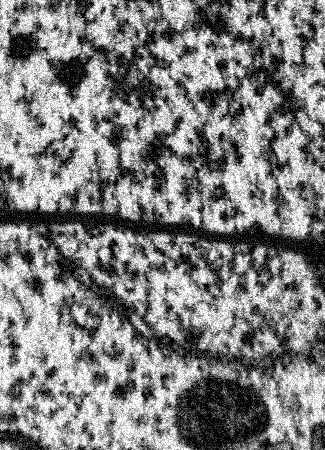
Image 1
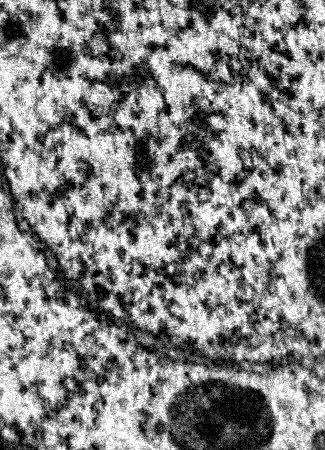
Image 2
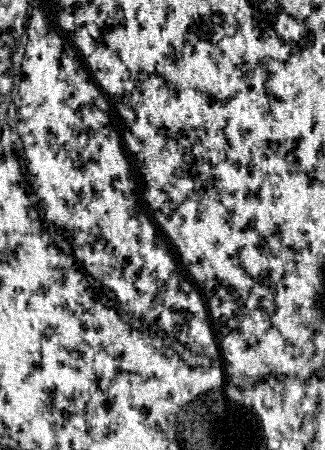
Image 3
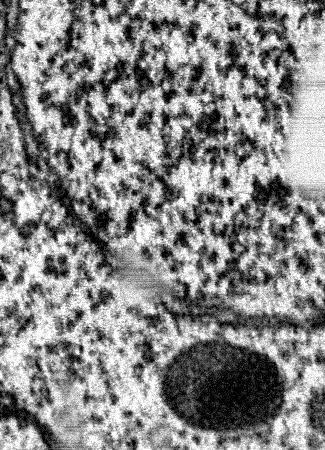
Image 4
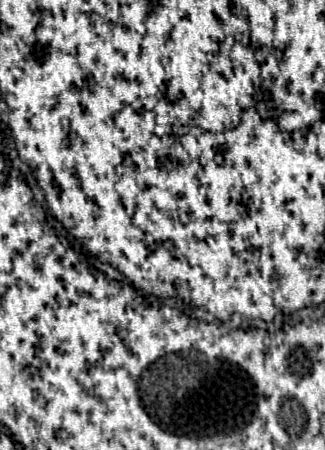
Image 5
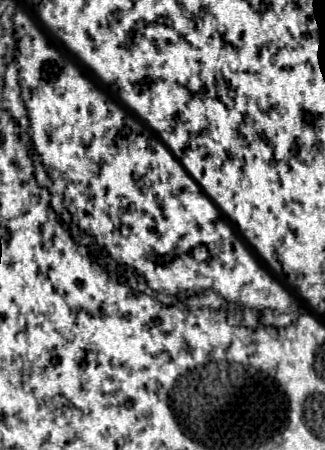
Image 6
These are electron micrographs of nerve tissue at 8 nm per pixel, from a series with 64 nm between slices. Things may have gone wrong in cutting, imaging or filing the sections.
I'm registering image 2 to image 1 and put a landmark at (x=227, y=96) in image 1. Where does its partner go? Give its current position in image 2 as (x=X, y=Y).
(x=220, y=78)

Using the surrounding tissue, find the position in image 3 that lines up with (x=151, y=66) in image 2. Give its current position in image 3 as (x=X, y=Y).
(x=150, y=86)

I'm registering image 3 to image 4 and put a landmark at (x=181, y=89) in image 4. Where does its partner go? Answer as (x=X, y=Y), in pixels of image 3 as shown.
(x=163, y=138)

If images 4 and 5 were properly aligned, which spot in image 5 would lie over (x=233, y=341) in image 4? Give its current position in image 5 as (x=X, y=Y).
(x=207, y=351)

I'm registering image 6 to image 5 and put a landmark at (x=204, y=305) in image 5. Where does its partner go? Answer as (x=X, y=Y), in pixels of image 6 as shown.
(x=231, y=315)

